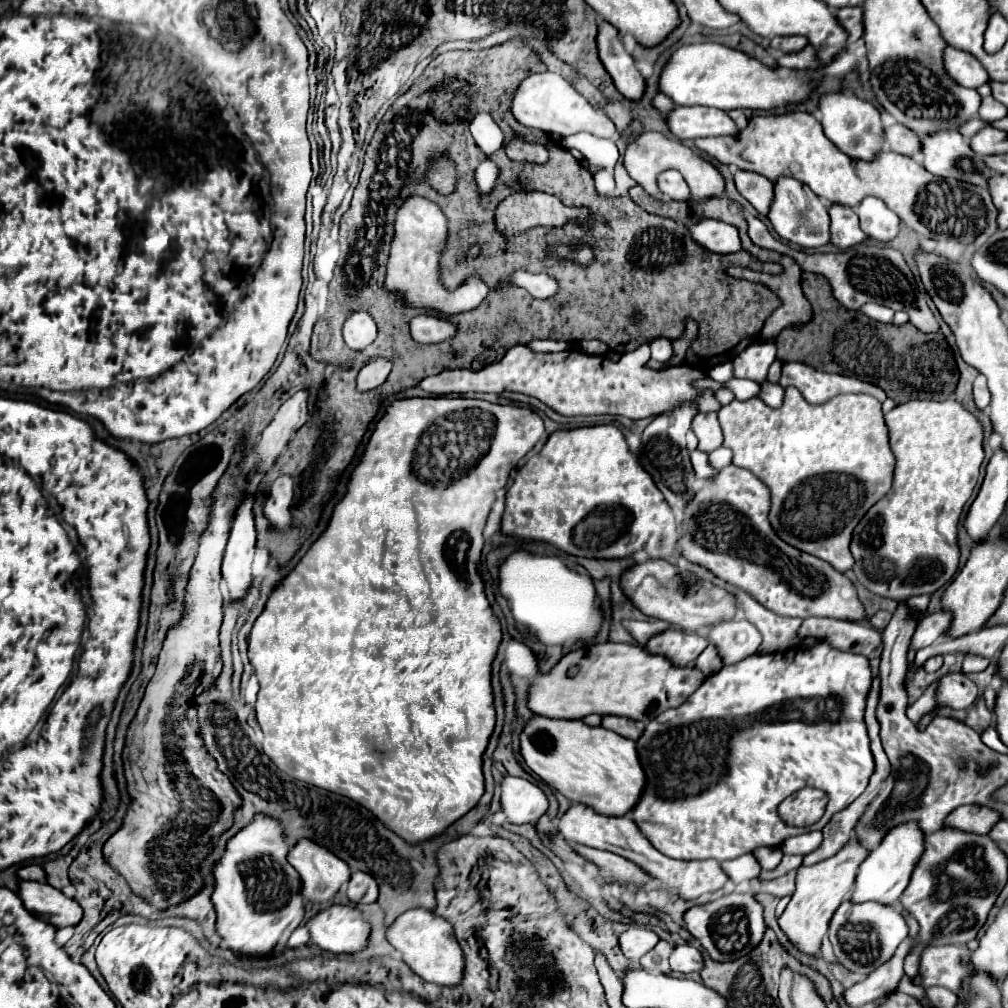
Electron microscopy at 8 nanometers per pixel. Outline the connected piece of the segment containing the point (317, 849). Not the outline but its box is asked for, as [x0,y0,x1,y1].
[288,838,350,902]

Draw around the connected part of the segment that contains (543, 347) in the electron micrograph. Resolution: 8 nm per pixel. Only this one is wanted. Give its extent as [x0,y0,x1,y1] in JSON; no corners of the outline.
[528,340,570,352]

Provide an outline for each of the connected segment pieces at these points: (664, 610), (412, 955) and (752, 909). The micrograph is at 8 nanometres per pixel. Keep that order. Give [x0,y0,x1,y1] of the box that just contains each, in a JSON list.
[[620,560,738,636],[386,908,464,986],[684,894,766,962]]

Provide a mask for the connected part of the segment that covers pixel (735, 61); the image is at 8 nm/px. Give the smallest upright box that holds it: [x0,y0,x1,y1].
[658,42,814,112]

